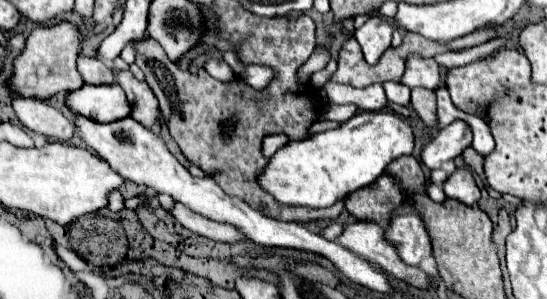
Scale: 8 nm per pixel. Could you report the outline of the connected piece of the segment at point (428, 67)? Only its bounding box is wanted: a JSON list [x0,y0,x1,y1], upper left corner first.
[400,56,440,90]

